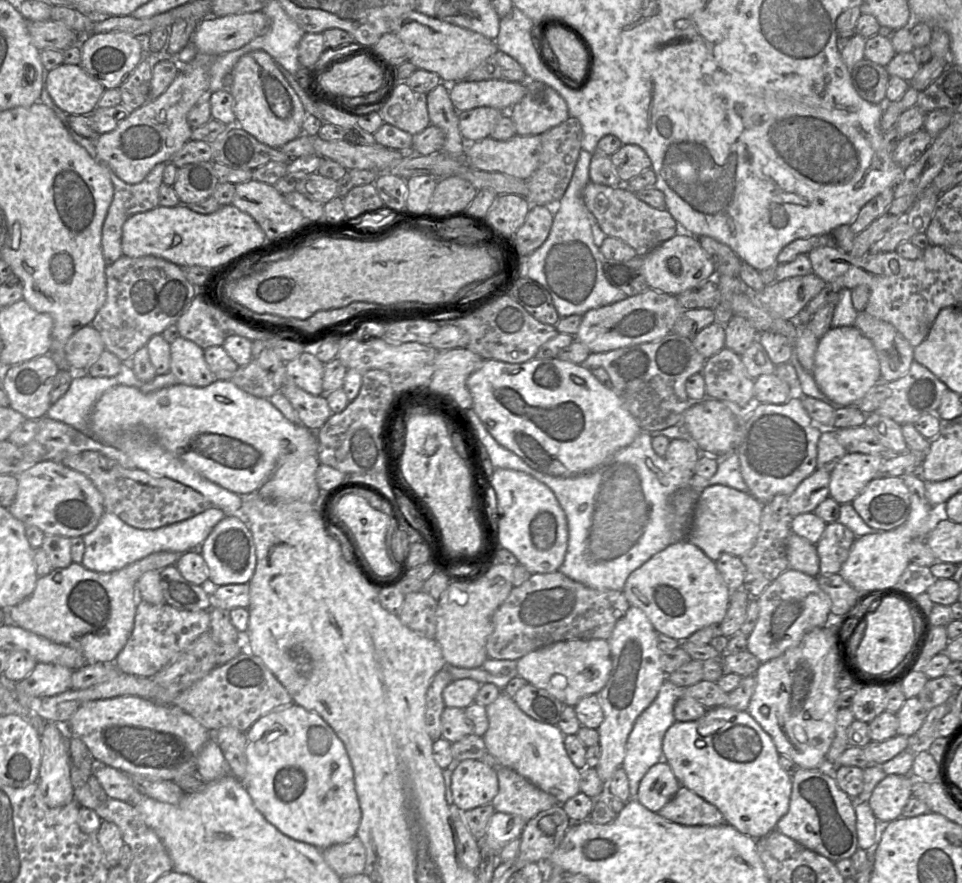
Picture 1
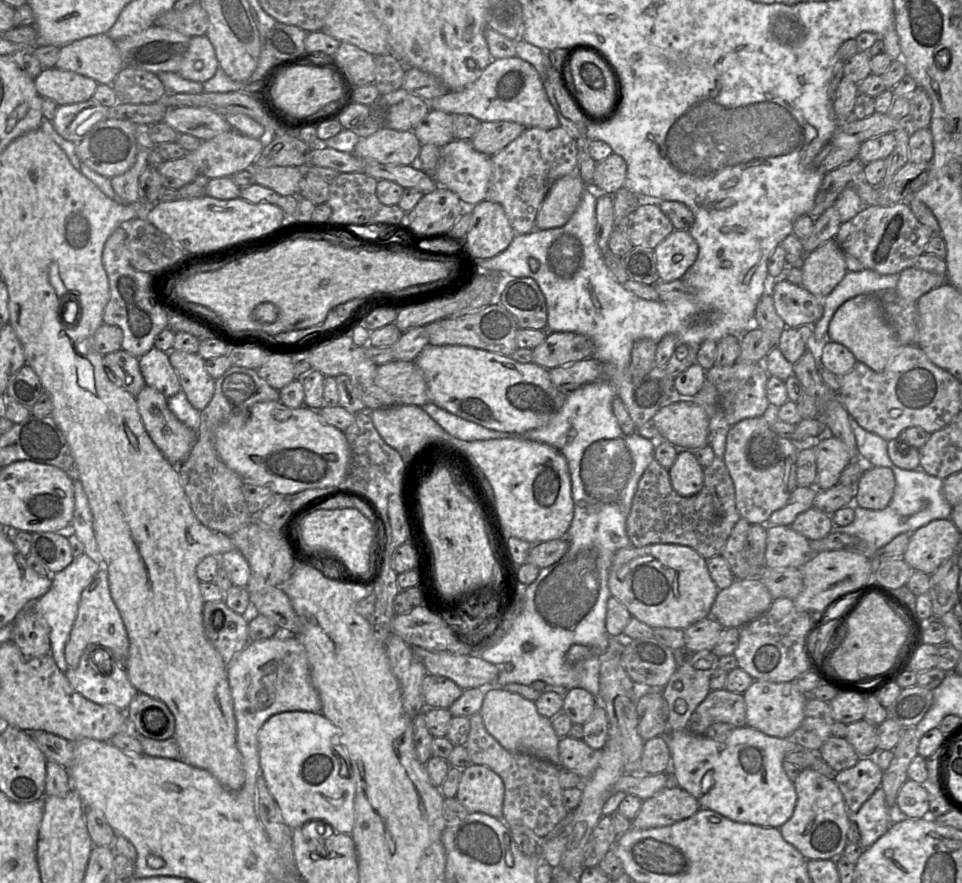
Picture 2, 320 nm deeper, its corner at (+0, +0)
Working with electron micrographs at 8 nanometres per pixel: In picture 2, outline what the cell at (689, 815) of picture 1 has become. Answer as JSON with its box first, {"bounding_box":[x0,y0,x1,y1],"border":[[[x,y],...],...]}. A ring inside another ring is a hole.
{"bounding_box":[632,786,701,830],"border":[[[668,786],[653,797],[642,802],[642,807],[632,821],[632,828],[646,830],[673,825],[696,814],[701,809],[698,800],[677,786]]]}

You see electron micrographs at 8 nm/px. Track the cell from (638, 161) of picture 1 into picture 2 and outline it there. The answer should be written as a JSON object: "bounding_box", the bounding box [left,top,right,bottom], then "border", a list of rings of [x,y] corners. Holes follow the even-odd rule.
{"bounding_box":[592,153,627,195],"border":[[[612,153],[596,163],[592,187],[599,193],[614,195],[624,186],[627,163],[623,157]]]}

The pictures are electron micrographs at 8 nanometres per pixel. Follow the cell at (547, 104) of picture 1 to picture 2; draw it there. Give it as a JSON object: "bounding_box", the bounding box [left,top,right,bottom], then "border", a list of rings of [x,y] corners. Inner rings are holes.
{"bounding_box":[471,122,526,156],"border":[[[481,122],[471,138],[475,150],[487,156],[493,156],[519,137],[526,127],[515,122]]]}

